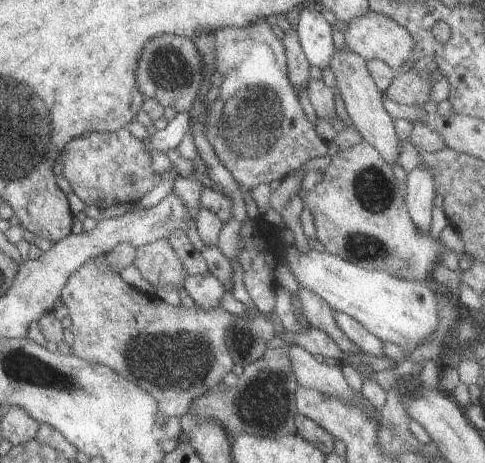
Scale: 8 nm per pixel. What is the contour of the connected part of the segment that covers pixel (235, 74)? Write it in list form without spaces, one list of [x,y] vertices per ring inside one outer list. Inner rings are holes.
[[[265,20],[249,24],[245,28],[221,28],[213,32],[213,60],[215,72],[223,78],[217,86],[219,94],[205,112],[203,134],[211,144],[219,162],[231,172],[239,186],[251,190],[257,184],[269,184],[271,180],[283,180],[299,170],[305,160],[321,158],[327,154],[327,142],[315,134],[315,124],[307,120],[297,100],[297,88],[287,76],[287,58],[283,40],[279,40]]]

